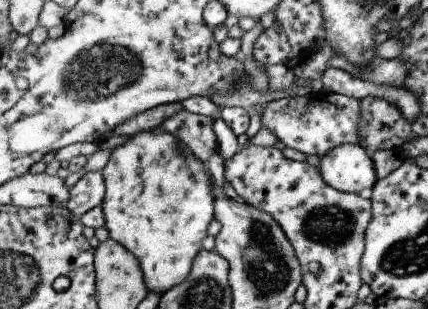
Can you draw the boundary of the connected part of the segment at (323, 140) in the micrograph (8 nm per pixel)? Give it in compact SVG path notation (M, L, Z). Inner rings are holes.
M333 91L311 92L305 96L287 96L268 103L262 111L261 127L271 131L285 147L321 158L346 143L360 145L362 102Z

